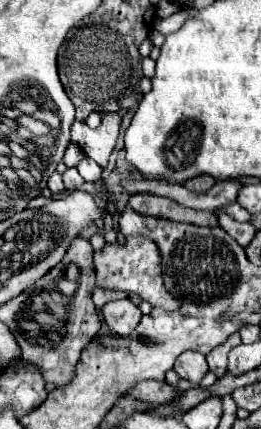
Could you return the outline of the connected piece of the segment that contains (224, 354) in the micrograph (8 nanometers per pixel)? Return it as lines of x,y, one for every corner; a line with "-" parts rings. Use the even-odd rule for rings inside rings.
234,333
230,335
222,345
214,347
208,355
206,355
206,361
210,365
210,371
216,375
216,377
224,377
226,373
226,367
228,367
228,353
232,347
240,345
240,337

